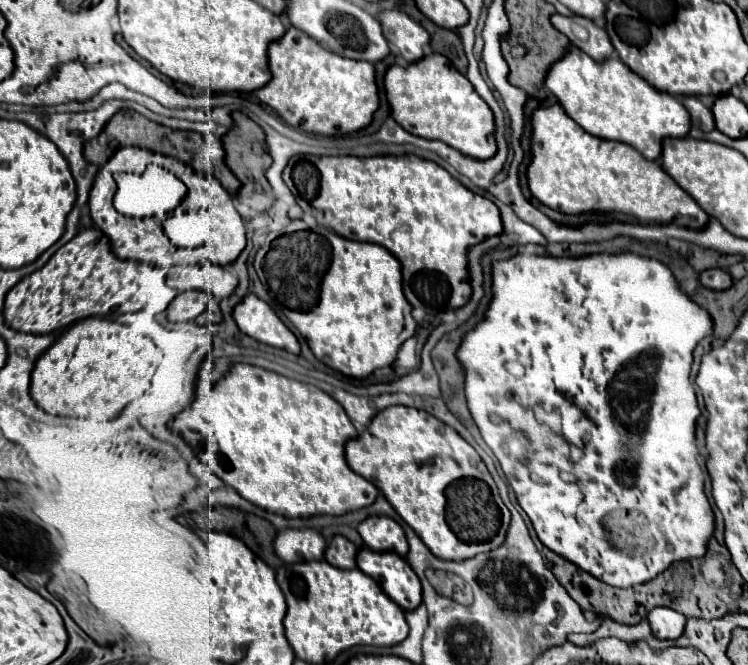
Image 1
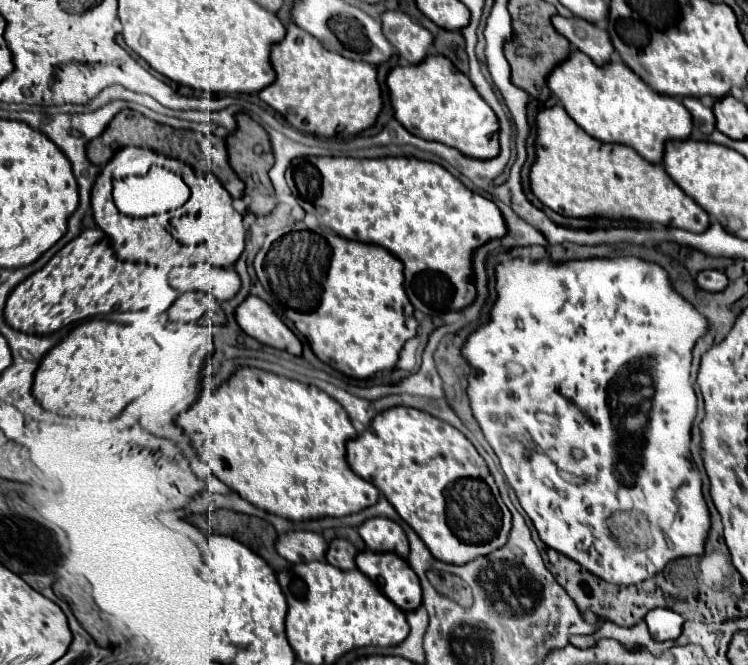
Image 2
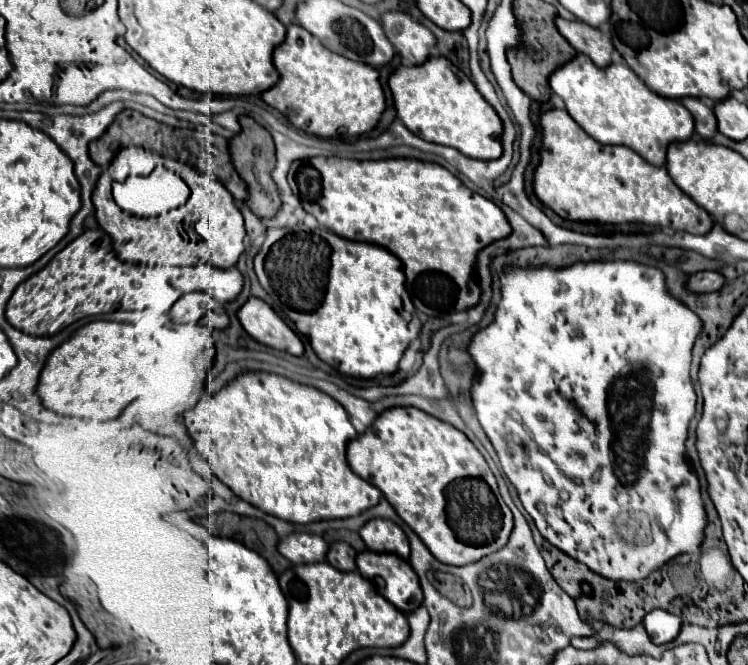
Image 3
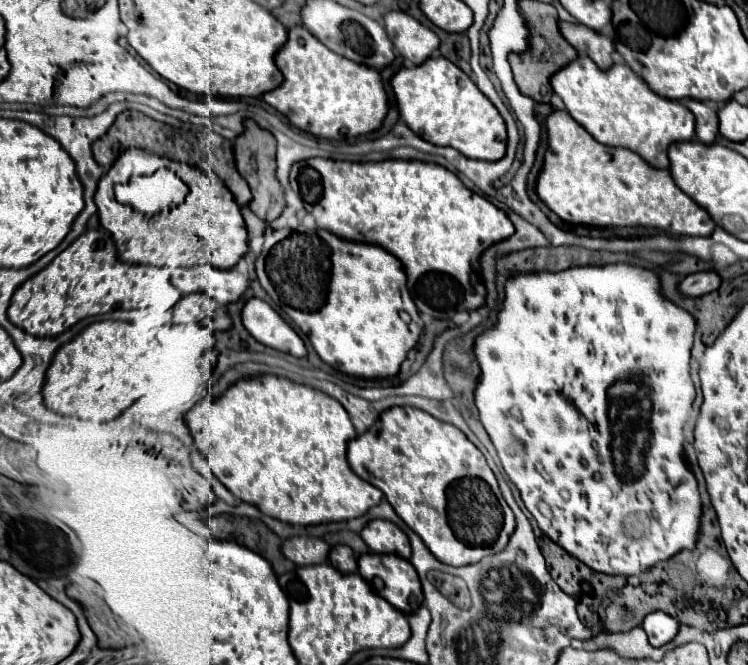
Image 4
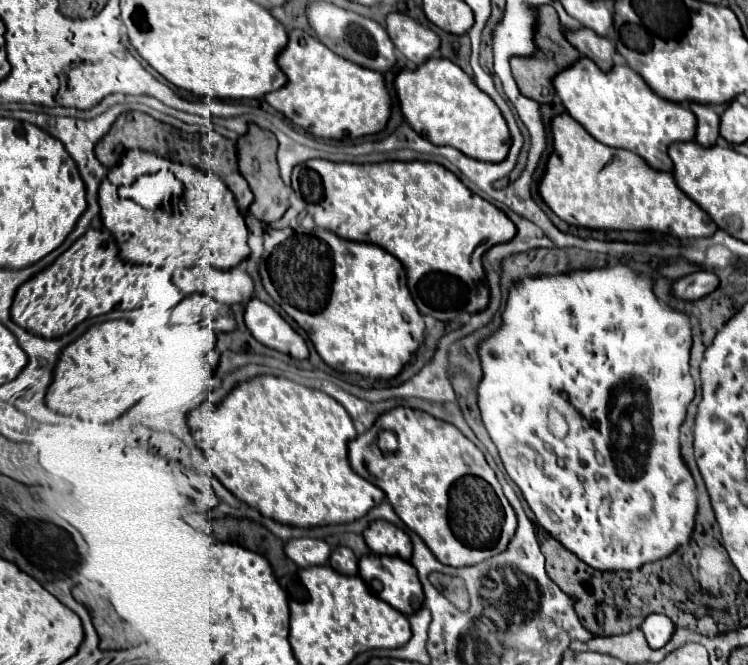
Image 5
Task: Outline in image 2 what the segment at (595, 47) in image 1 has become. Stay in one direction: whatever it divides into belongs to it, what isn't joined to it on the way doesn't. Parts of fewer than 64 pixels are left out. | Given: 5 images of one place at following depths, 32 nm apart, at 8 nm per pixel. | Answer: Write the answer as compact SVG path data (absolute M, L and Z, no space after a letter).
M554 16L552 18L552 24L554 28L568 38L568 42L588 54L594 64L598 66L604 66L610 62L610 56L614 52L614 46L610 42L610 34L600 30L598 26L586 22L586 20L580 20L580 18L562 18L562 16Z

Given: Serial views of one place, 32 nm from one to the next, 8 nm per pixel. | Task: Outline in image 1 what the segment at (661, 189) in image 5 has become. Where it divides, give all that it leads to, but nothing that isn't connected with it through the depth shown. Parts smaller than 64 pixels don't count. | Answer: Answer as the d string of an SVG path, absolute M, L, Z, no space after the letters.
M560 104L532 114L532 162L528 186L534 198L562 214L622 212L646 222L674 222L702 230L710 216L656 162L640 156L632 146L608 142L584 132Z

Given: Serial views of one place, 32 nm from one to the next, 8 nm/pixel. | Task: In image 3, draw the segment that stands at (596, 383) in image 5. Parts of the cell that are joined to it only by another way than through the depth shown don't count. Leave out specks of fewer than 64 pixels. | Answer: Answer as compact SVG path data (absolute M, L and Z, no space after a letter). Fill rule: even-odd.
M616 260L616 262L574 264L564 270L550 270L546 266L540 268L508 266L506 272L502 274L502 300L496 310L496 320L488 328L480 330L470 342L468 352L474 358L480 374L474 378L472 402L484 432L488 434L492 446L496 448L504 474L516 486L526 512L534 518L540 534L550 544L554 544L574 560L586 564L592 572L604 578L628 580L628 582L640 580L650 572L654 572L656 568L660 568L664 562L672 560L674 556L682 552L696 552L700 548L706 526L706 512L700 496L700 482L686 460L686 446L684 446L688 422L696 410L696 392L690 380L690 352L700 330L702 330L700 318L690 308L686 308L682 302L678 302L668 294L664 286L664 274L660 270L638 262ZM624 396L640 396L640 400L620 400ZM608 400L620 400L620 420L616 422L609 416Z

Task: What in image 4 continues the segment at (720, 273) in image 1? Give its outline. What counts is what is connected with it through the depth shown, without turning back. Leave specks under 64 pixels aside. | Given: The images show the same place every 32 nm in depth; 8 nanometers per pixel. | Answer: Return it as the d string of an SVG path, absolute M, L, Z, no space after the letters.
M696 272L690 276L684 276L678 284L680 294L690 298L700 298L704 294L710 294L720 288L720 276L716 272Z

